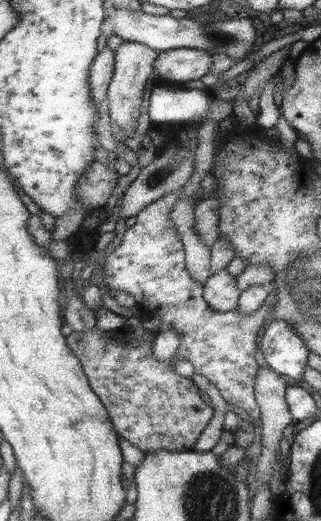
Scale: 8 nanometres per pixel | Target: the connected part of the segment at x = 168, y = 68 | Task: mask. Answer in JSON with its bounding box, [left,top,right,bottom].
[153,48,214,82]

